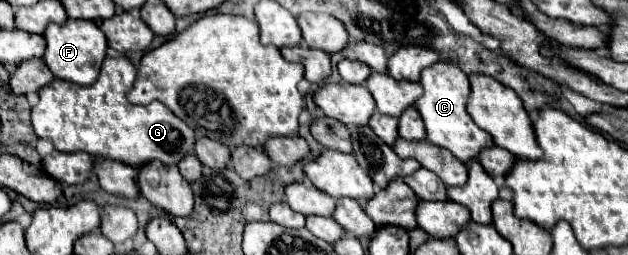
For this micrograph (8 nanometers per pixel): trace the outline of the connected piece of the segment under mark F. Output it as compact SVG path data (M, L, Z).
M67 19L63 25L49 23L47 29L43 31L43 37L47 41L47 49L43 53L43 59L57 79L73 81L77 85L95 83L101 63L105 59L107 43L105 43L105 35L101 35L101 29L93 21Z

